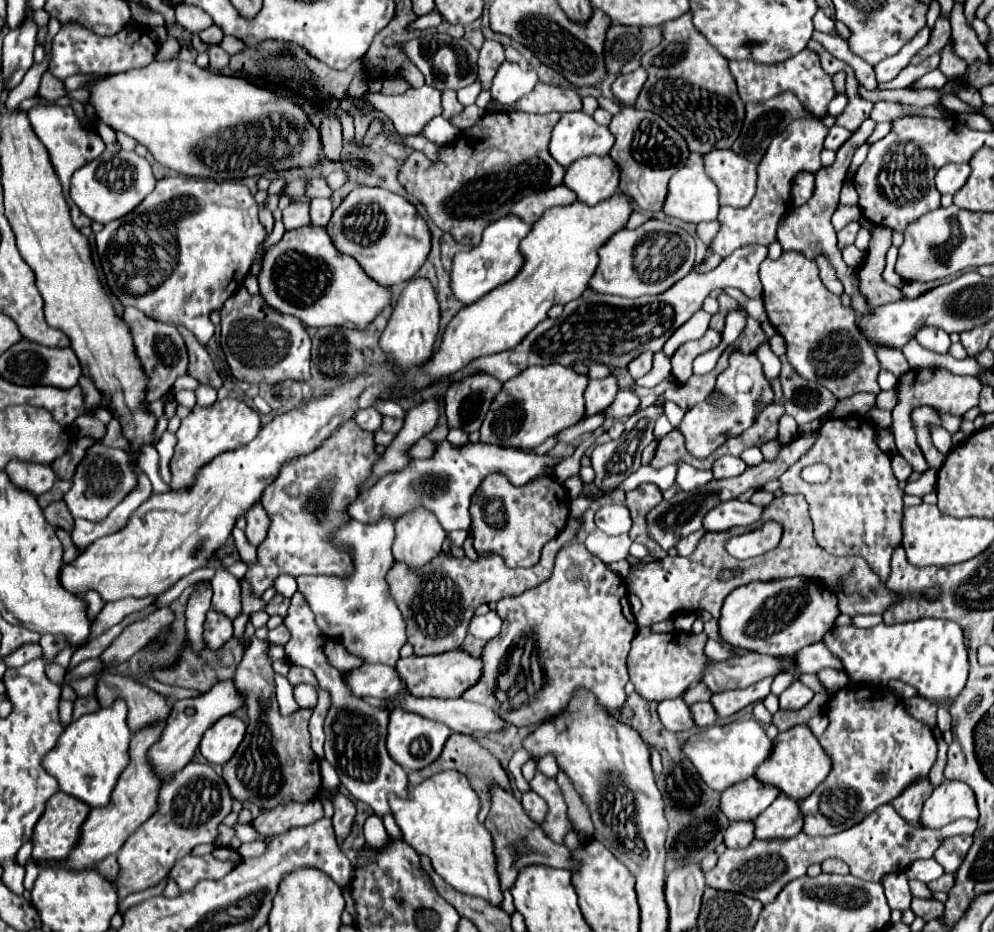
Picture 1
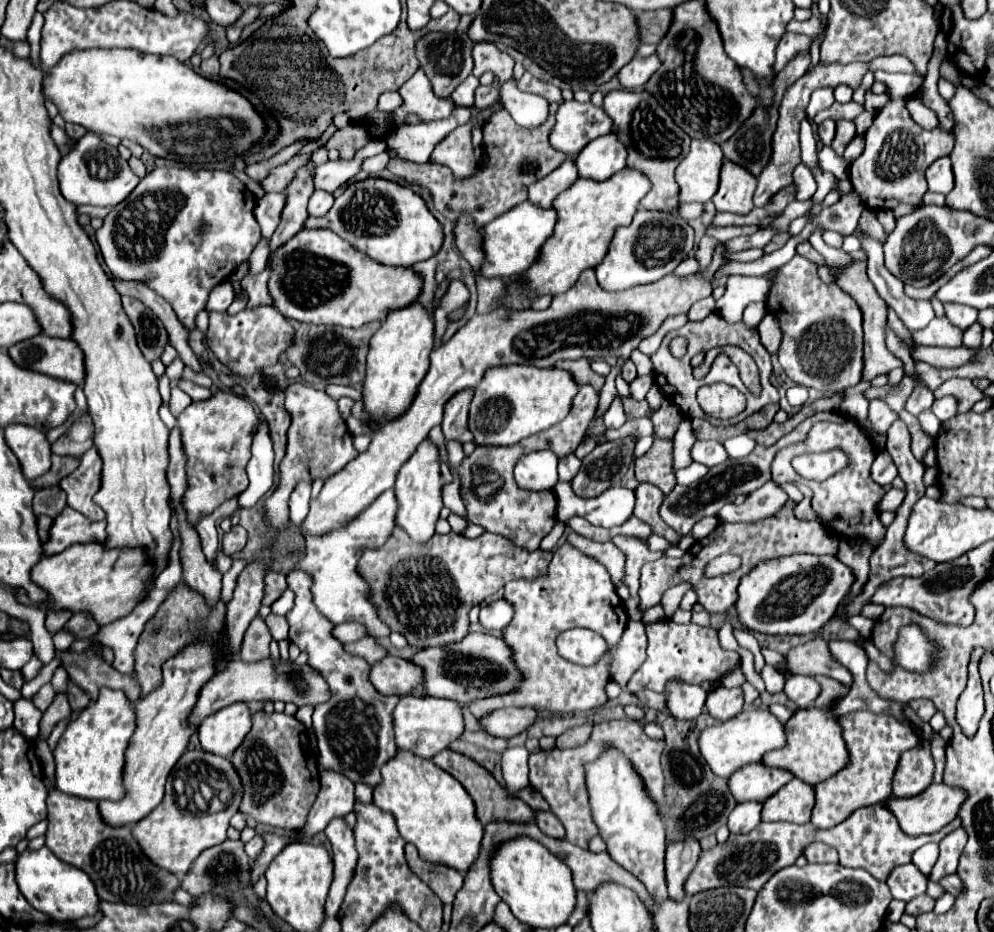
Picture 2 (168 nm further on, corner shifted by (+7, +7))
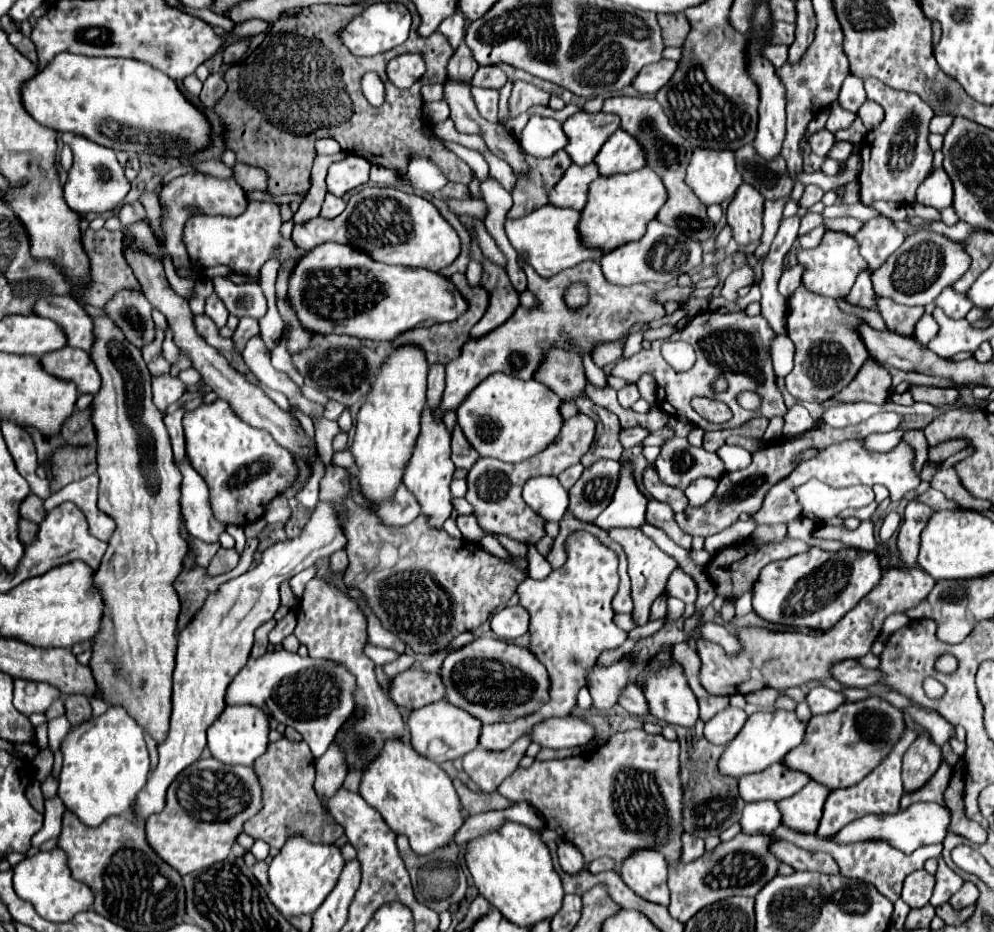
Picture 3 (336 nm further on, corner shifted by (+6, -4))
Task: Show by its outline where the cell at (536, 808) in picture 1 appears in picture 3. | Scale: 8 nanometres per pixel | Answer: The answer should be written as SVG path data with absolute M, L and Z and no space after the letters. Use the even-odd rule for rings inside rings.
M559 839L559 863L561 863L561 869L569 875L577 875L579 871L585 871L587 865L583 861L583 855L579 853L579 849L571 843L567 843L565 839Z

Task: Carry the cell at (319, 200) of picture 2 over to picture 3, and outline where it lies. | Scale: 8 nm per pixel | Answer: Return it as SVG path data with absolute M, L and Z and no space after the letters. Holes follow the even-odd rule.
M327 193L321 215L323 217L337 217L337 215L341 215L341 211L345 211L345 207L347 207L347 203L341 197L337 197L333 193Z

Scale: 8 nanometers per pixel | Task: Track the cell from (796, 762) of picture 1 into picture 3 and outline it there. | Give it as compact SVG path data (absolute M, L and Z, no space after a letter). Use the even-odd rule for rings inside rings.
M869 697L855 703L847 701L827 715L811 717L803 743L789 751L783 763L791 769L811 775L811 779L823 783L829 789L857 785L891 753L905 729L907 725L903 711L881 697ZM861 723L865 723L865 735Z

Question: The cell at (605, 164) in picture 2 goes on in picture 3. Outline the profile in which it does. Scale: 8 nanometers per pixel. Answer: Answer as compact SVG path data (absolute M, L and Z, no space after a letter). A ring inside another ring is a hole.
M617 129L615 135L601 147L599 155L595 157L601 175L615 175L615 173L629 173L635 169L645 167L645 151L643 145L623 129Z

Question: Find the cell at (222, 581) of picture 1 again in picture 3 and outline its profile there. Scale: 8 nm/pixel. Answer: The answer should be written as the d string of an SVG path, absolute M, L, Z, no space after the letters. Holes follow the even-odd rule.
M185 457L183 461L175 461L175 465L183 475L179 503L187 533L195 535L197 539L203 539L205 543L215 543L219 535L225 531L225 523L219 523L213 517L207 483L193 469L189 457Z

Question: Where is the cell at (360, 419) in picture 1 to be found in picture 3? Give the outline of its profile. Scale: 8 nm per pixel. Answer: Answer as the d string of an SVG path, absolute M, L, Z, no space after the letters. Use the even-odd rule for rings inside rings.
M327 401L327 403L325 403L325 409L323 409L323 417L325 417L325 419L331 419L331 421L337 421L343 409L345 409L345 407L343 407L341 403L337 403L337 401Z

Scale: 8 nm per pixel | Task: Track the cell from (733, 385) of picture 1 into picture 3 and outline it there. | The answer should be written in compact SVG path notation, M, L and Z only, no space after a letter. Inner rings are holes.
M705 311L695 315L689 325L681 331L677 331L673 335L673 339L681 339L691 343L697 349L697 363L689 369L689 371L675 371L671 369L671 365L663 359L661 355L661 343L663 341L655 341L651 351L641 351L633 357L621 357L611 375L613 377L621 377L626 381L635 383L639 379L639 375L643 373L651 373L657 381L657 405L669 413L673 409L675 415L687 417L689 421L693 421L697 427L703 427L707 431L711 429L719 429L719 427L737 427L741 421L747 421L755 415L763 415L767 419L775 417L775 415L785 415L787 407L783 403L783 395L775 385L775 373L773 373L773 365L771 365L771 341L775 339L775 331L769 327L769 323L763 319L763 315L747 315L745 311L737 311L737 313L719 313L719 311ZM723 375L727 381L727 391L725 393L715 393L711 389L713 381ZM741 391L755 391L761 397L761 407L757 411L747 411L743 407L737 405L735 397ZM693 397L711 397L711 399L719 399L725 401L731 411L733 411L733 419L723 423L723 425L713 425L709 421L705 421L703 417L699 417L693 409L691 409L691 399Z

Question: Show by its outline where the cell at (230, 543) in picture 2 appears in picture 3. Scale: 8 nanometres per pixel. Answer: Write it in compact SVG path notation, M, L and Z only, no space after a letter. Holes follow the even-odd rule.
M219 549L207 567L207 575L221 575L235 569L239 563L239 555L235 549Z

